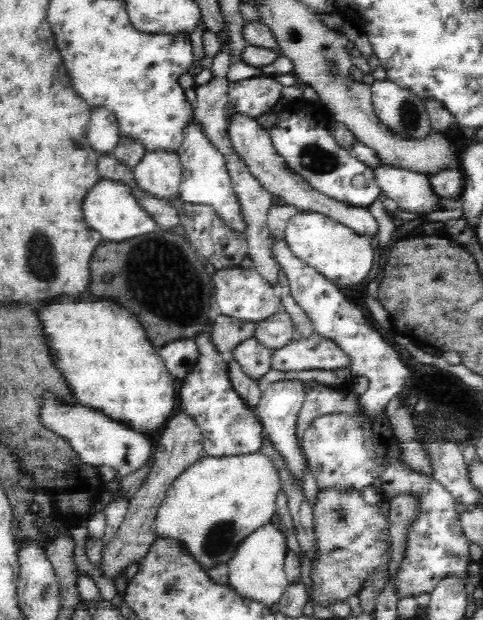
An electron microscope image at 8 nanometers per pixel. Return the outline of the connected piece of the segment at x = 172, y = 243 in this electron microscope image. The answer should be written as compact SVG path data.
M158 227L150 235L122 243L101 240L90 258L88 293L109 298L132 311L157 349L174 339L193 338L212 323L215 286L210 271L188 241Z

